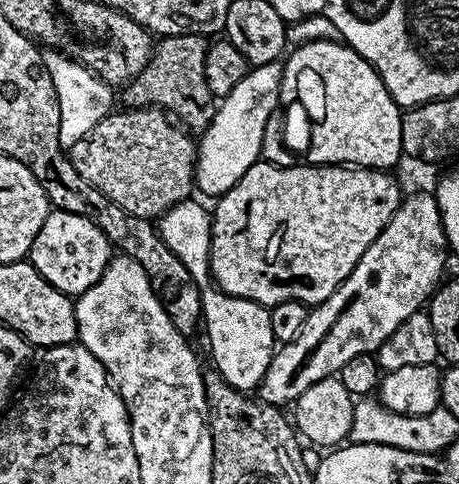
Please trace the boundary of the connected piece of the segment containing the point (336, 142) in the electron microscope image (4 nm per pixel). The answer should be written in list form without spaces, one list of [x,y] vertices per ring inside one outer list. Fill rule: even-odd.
[[[330,38],[324,40],[311,40],[308,44],[303,44],[300,48],[292,47],[289,55],[282,61],[283,77],[281,78],[280,93],[295,92],[295,96],[299,99],[301,107],[307,111],[307,116],[312,120],[311,124],[311,141],[307,144],[307,156],[305,156],[308,164],[342,164],[344,166],[358,166],[361,168],[378,168],[380,170],[394,169],[394,164],[401,160],[403,156],[403,147],[401,146],[401,122],[403,121],[403,112],[394,98],[389,94],[389,90],[385,86],[385,82],[377,74],[377,70],[365,58],[361,58],[361,54],[357,54],[357,50],[353,50],[350,44],[340,42]]]

